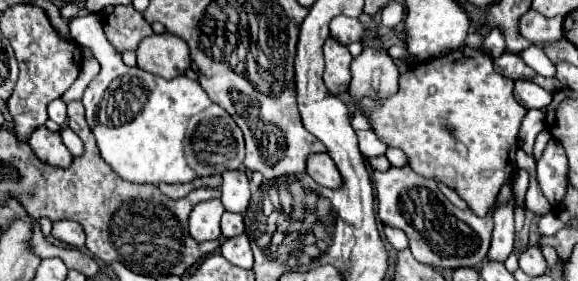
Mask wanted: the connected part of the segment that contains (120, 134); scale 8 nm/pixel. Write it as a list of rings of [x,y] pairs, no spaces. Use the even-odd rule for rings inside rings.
[[[77,16],[69,22],[71,38],[89,48],[101,64],[99,76],[87,86],[83,104],[103,160],[129,182],[183,184],[201,176],[237,170],[245,158],[243,132],[217,106],[197,80],[159,78],[139,66],[125,66],[103,34],[99,16]]]

